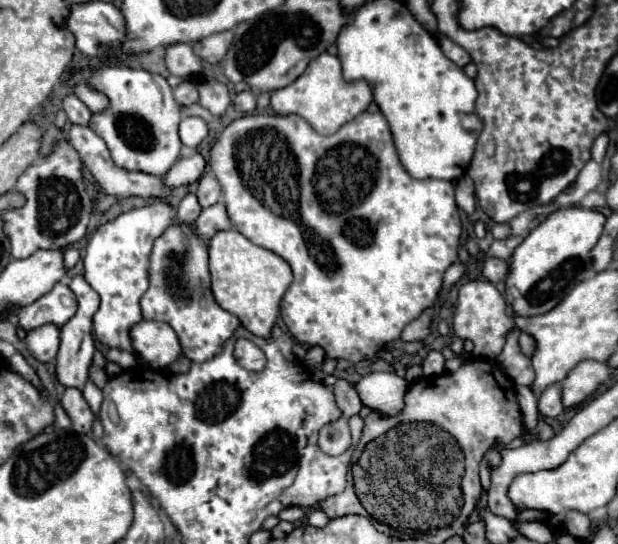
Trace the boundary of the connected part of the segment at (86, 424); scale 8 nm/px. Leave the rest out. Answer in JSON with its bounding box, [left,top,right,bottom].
[62,387,94,433]

